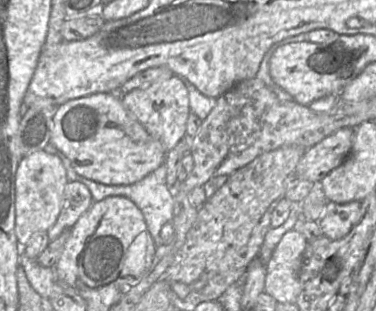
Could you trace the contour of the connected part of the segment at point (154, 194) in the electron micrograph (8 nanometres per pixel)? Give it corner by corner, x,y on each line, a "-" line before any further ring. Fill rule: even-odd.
65,155
60,156
63,159
62,164
66,170
68,180
79,181
86,185
86,187
91,192
94,201
100,201
109,196
122,196
134,202
142,211
147,229
151,234
156,246
158,247
163,245
160,237
160,231
163,225
166,223
171,223
173,219
174,208
174,199
171,194
171,187
167,185
167,170
164,164
136,183
130,185
105,185
80,176
76,173
70,161
65,157

